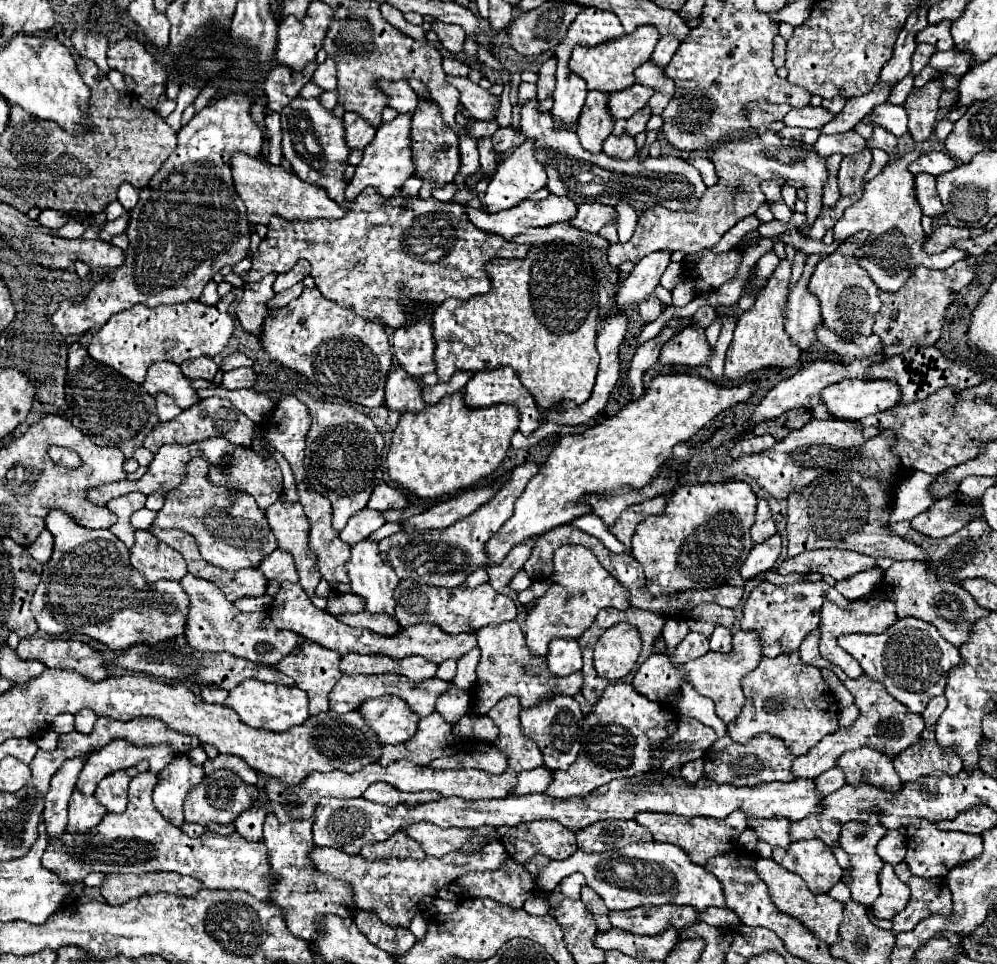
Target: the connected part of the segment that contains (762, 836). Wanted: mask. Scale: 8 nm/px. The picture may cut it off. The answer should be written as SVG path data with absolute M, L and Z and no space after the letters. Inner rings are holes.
M747 816L747 828L753 830L761 842L767 842L771 846L787 848L791 844L789 826L791 820L781 816L773 816L771 820L755 820L753 816Z

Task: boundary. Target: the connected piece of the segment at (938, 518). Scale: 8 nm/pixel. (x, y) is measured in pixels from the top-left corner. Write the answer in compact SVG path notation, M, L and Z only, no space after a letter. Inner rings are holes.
M953 492L935 502L927 511L915 516L911 525L914 530L932 538L945 538L961 530L969 520L981 516L981 502L961 492Z

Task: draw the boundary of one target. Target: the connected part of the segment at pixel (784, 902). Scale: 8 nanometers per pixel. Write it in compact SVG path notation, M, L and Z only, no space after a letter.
M759 858L755 870L765 880L773 904L783 914L789 914L789 916L799 918L809 932L813 932L815 936L819 936L827 944L835 944L839 940L839 926L841 926L841 920L843 920L843 904L841 902L833 900L829 894L813 894L807 888L807 884L797 874L787 872L783 866L775 864L775 860L771 860L771 858L769 860Z

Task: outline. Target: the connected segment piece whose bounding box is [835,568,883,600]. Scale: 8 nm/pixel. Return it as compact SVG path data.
M873 568L869 572L855 574L853 578L847 578L843 582L835 582L835 588L839 594L843 594L843 598L857 600L857 598L863 598L865 594L873 592L881 584L881 578L883 578L883 570Z

